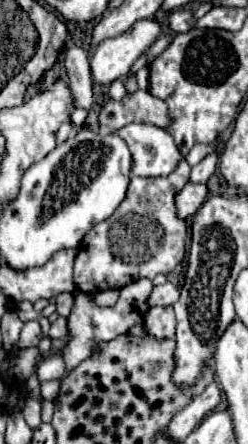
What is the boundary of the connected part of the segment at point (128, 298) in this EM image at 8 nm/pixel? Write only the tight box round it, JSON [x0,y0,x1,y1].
[65,279,153,375]

